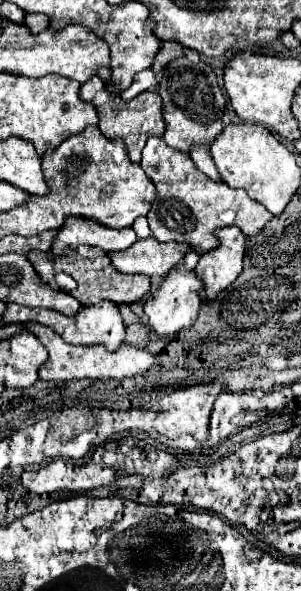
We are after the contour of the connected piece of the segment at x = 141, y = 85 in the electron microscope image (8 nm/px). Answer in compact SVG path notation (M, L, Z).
M144 69L144 71L136 73L136 79L132 81L132 85L126 91L120 93L120 99L130 101L132 97L136 97L142 91L156 91L156 87L158 87L158 81L156 81L154 73L150 69Z

